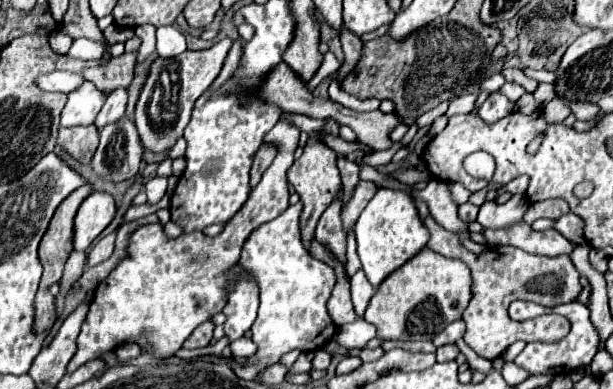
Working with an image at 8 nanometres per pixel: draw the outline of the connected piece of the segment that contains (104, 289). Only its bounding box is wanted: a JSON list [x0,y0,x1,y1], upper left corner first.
[66,121,300,373]

